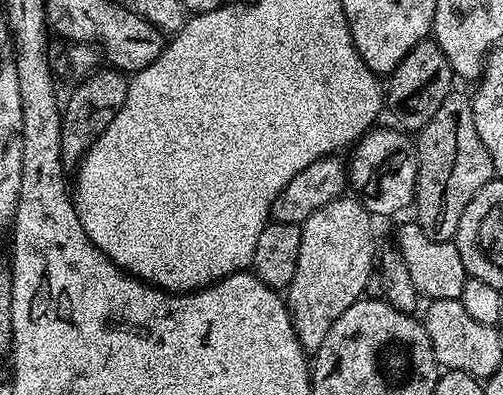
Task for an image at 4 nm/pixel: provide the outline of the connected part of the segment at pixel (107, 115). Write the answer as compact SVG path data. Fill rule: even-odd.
M98 67L93 70L74 90L70 98L65 98L62 109L62 164L67 167L74 167L81 162L83 155L96 143L100 135L116 119L116 111L124 107L128 99L128 87L130 82L127 74L113 68ZM87 80L87 81L86 81Z

